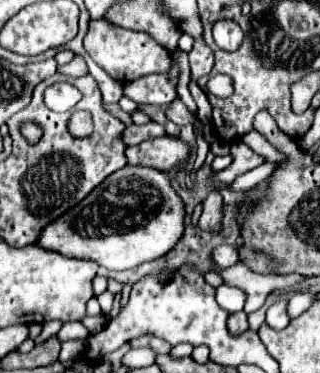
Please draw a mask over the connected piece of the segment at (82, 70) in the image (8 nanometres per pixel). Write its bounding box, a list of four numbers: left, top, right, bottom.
[59,55,87,77]

